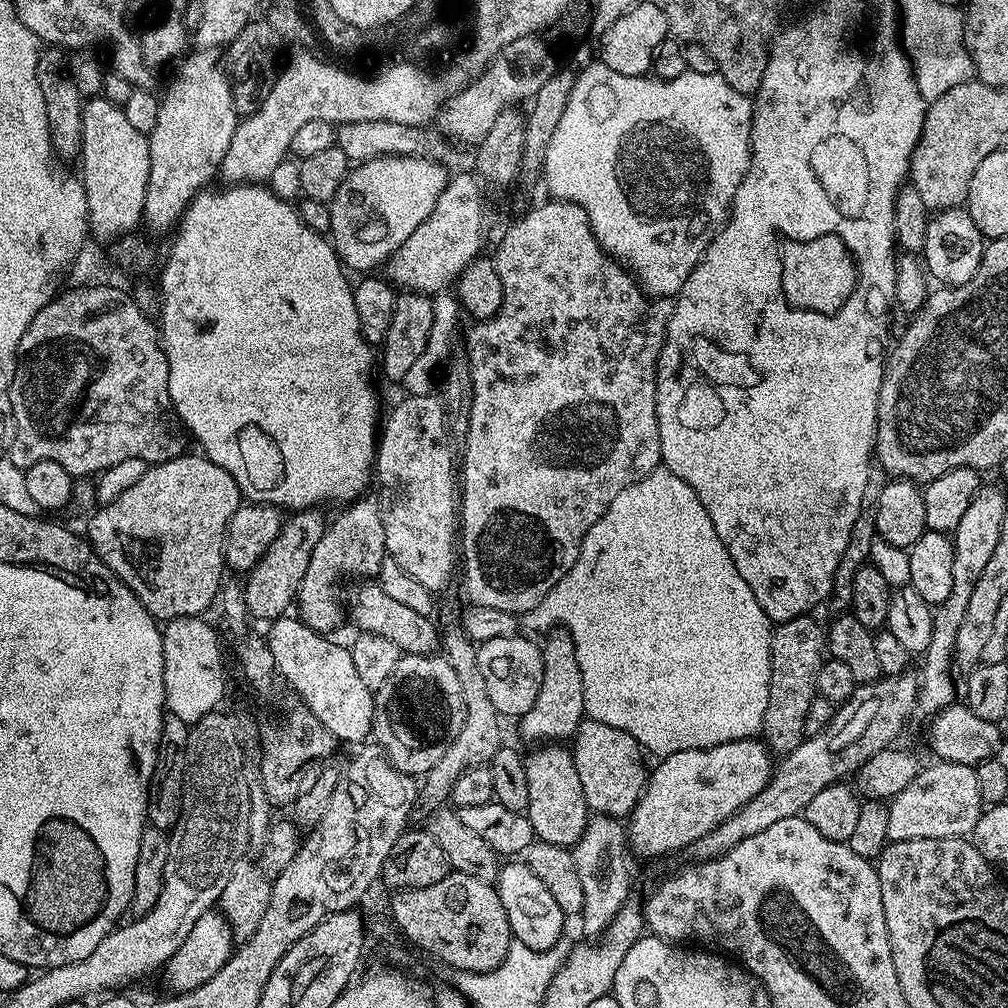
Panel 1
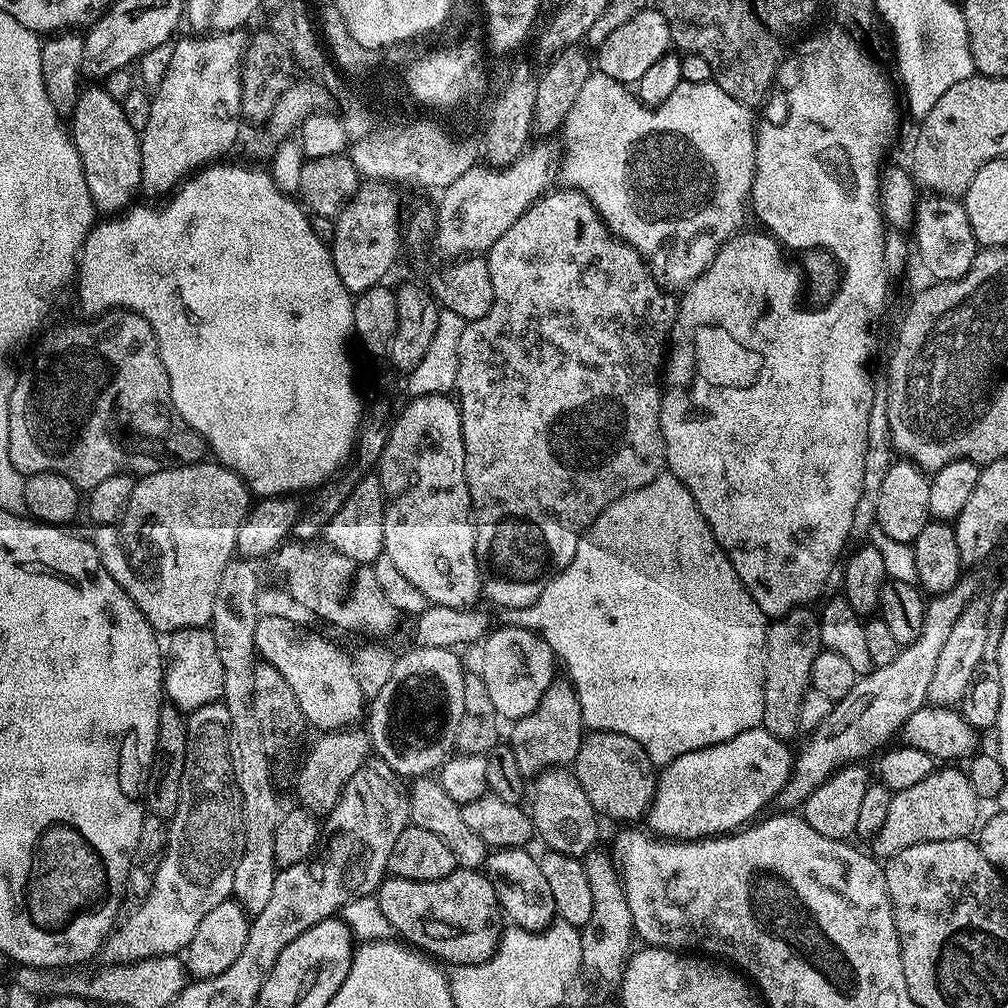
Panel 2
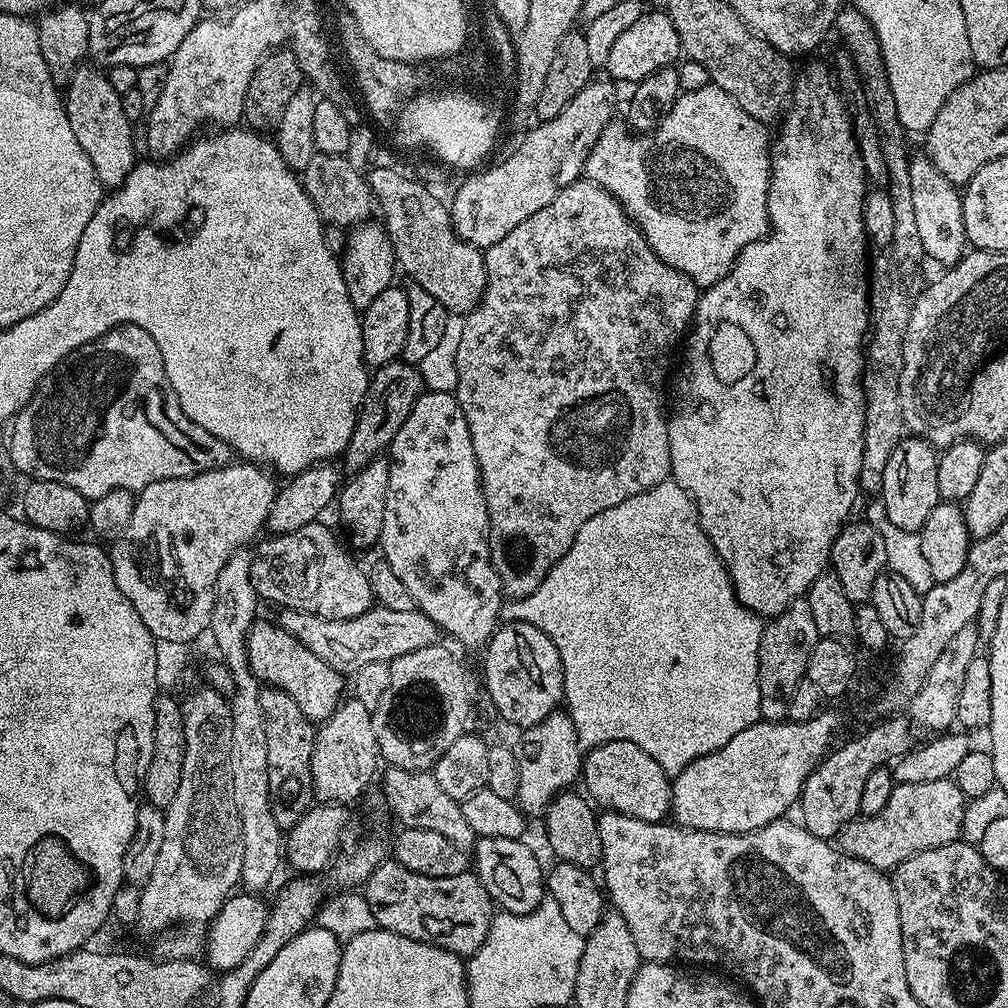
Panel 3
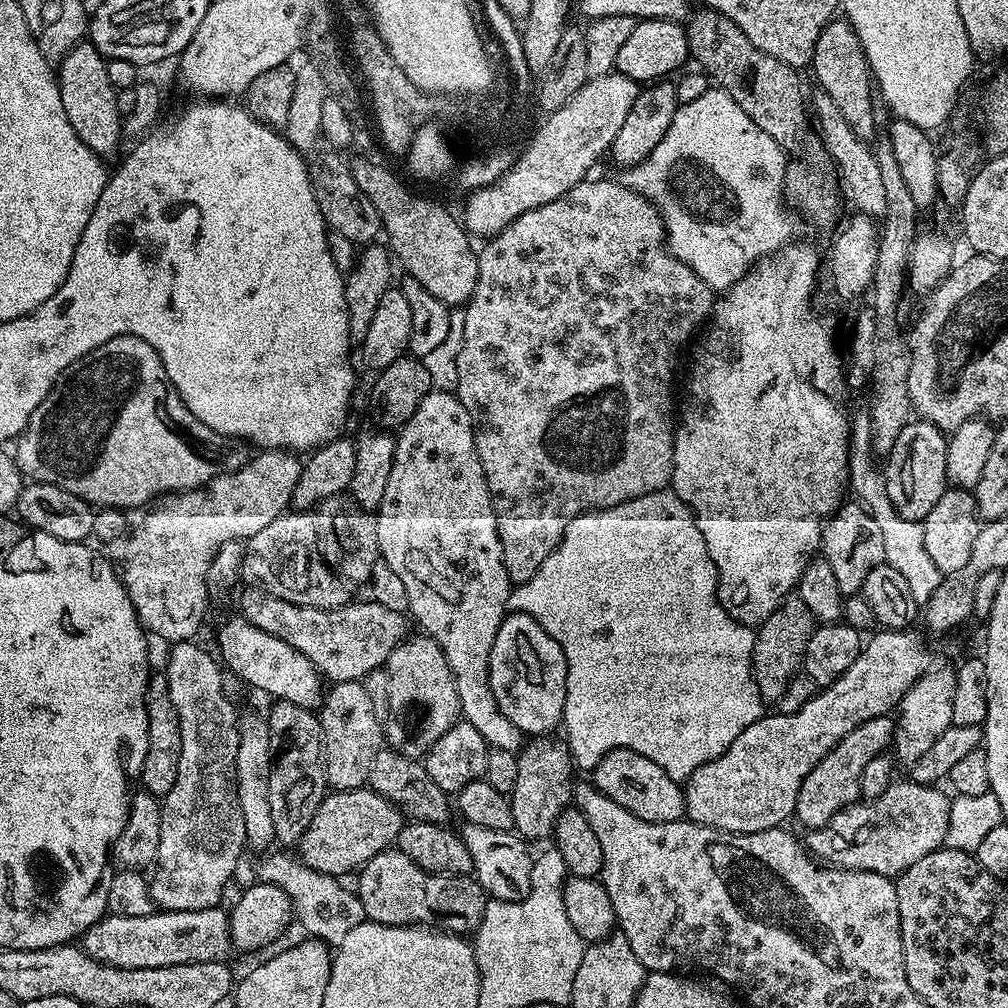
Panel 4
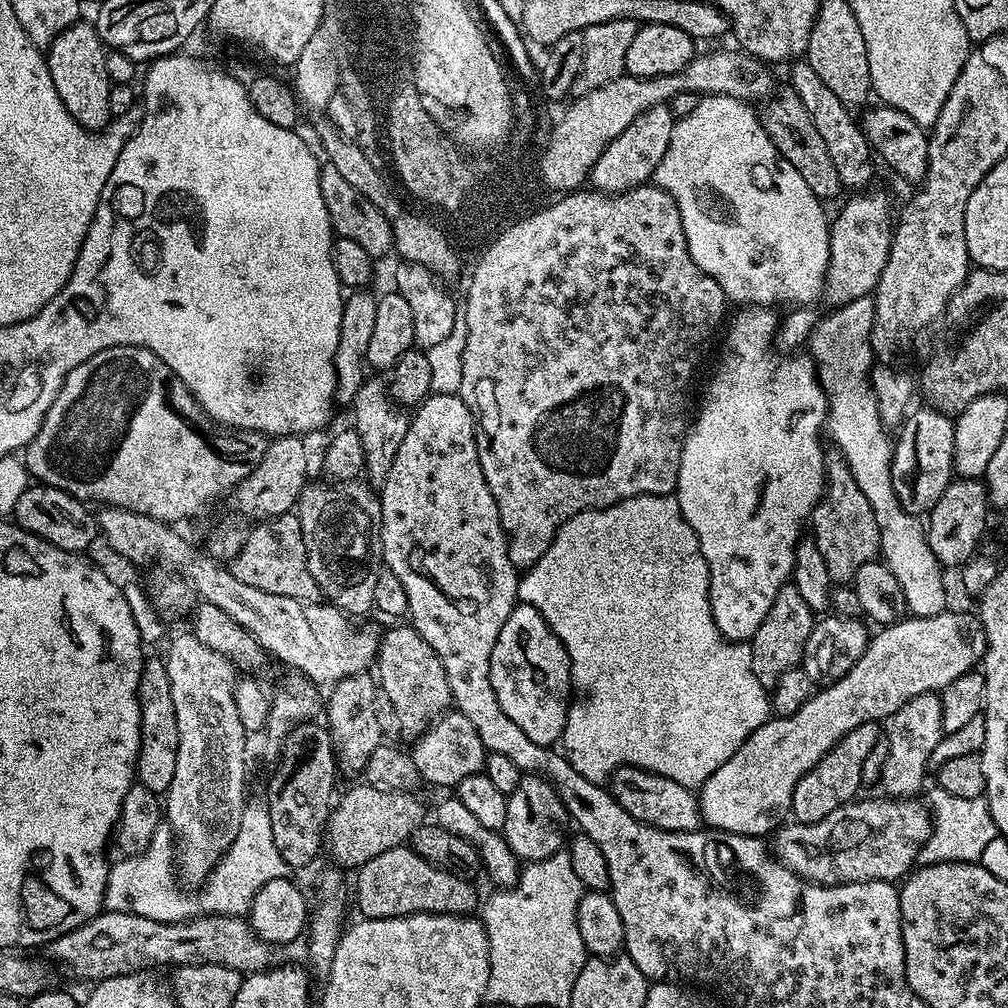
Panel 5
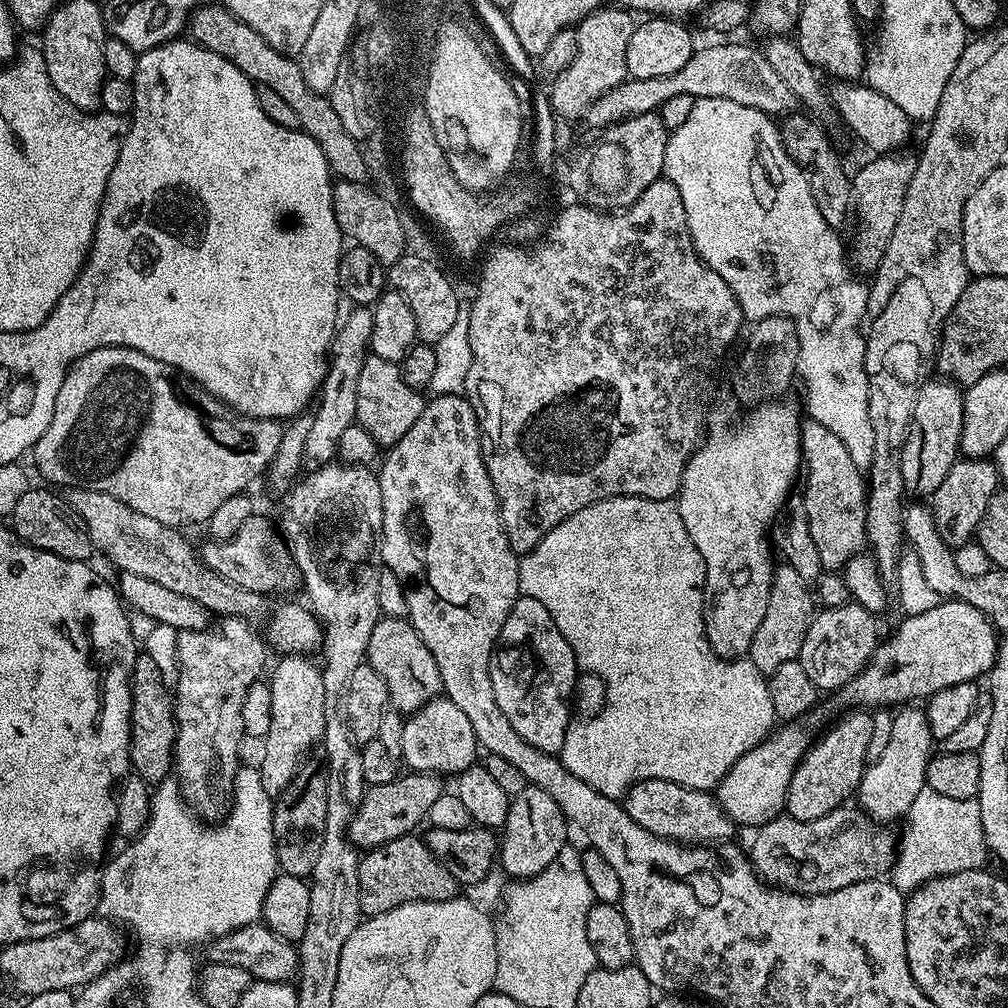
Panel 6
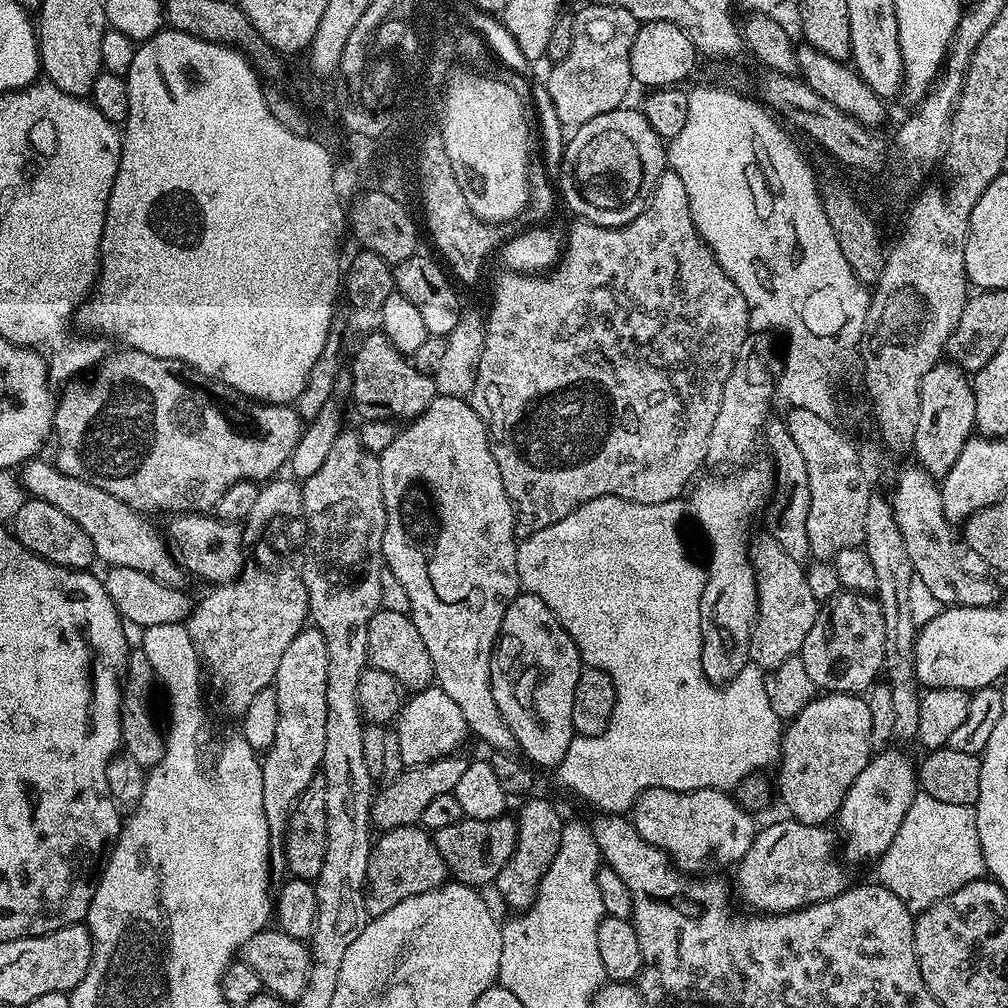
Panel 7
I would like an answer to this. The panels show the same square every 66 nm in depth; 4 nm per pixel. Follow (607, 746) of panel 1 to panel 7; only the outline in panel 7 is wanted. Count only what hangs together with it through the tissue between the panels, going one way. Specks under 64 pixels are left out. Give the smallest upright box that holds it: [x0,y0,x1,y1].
[630,788,758,874]

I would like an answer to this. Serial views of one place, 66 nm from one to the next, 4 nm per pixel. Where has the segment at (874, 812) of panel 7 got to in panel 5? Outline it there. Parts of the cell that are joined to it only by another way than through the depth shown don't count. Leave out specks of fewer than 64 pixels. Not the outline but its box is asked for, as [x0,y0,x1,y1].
[879,692,944,798]

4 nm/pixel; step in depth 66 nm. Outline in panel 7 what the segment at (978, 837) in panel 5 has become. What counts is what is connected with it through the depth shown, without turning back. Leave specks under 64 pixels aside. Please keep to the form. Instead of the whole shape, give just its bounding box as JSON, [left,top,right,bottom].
[878,792,985,914]

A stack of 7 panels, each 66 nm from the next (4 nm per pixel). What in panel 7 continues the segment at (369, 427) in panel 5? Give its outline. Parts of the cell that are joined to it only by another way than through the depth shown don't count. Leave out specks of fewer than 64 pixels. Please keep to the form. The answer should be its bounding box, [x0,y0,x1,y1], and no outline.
[350,330,438,422]

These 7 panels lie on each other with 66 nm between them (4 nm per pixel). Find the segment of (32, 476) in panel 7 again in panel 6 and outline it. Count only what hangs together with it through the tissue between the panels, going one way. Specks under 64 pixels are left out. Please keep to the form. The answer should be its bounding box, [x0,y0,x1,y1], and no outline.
[66,488,265,618]

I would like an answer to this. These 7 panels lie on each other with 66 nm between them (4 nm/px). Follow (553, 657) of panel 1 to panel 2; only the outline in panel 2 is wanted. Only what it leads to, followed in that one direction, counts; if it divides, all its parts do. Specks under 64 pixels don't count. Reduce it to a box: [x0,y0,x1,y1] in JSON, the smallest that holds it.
[510,678,586,778]

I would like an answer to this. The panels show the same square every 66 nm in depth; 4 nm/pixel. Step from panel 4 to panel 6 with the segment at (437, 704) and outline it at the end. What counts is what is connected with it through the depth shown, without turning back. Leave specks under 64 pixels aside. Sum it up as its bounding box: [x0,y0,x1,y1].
[366,615,442,714]

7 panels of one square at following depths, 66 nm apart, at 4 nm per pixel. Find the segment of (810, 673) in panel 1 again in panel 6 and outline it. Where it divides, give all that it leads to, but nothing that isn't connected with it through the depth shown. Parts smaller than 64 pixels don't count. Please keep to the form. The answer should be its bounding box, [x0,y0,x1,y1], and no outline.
[747,562,814,674]

